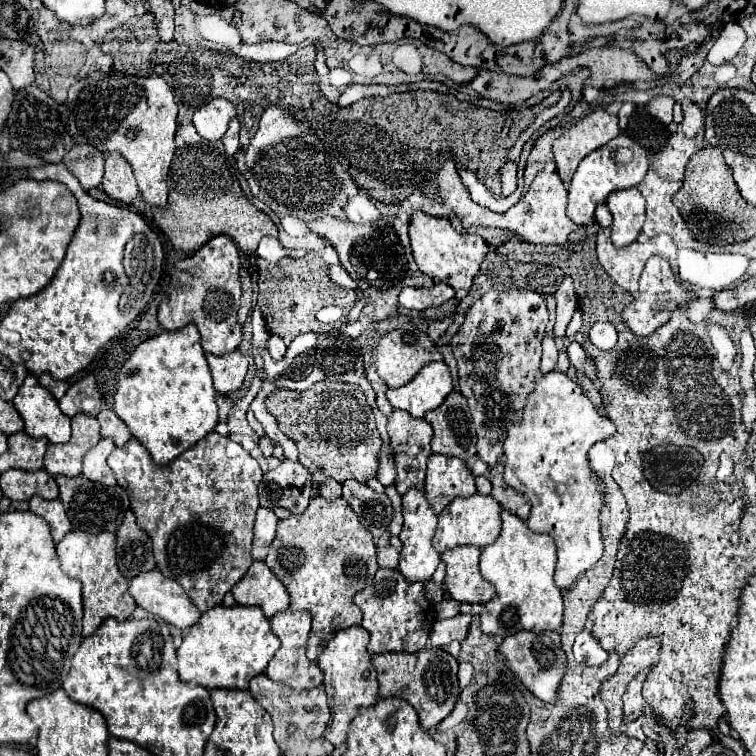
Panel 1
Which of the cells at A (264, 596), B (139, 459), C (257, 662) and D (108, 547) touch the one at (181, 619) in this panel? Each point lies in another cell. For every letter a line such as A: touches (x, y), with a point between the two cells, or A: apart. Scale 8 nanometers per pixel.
A: apart
B: touches (182, 588)
C: touches (195, 623)
D: touches (131, 595)

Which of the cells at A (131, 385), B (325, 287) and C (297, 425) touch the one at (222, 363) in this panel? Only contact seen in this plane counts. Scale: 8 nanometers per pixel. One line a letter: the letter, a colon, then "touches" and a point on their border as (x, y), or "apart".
A: touches (209, 371)
B: apart
C: apart

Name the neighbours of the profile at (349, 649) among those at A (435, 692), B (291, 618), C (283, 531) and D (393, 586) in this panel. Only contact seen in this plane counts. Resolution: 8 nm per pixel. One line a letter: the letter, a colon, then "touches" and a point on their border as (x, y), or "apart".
A: touches (376, 676)
B: touches (321, 672)
C: touches (332, 637)
D: touches (368, 640)

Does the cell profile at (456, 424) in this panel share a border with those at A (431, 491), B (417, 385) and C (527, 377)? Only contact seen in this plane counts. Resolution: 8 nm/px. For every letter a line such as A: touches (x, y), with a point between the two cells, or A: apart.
A: touches (451, 455)
B: touches (439, 405)
C: touches (471, 421)

